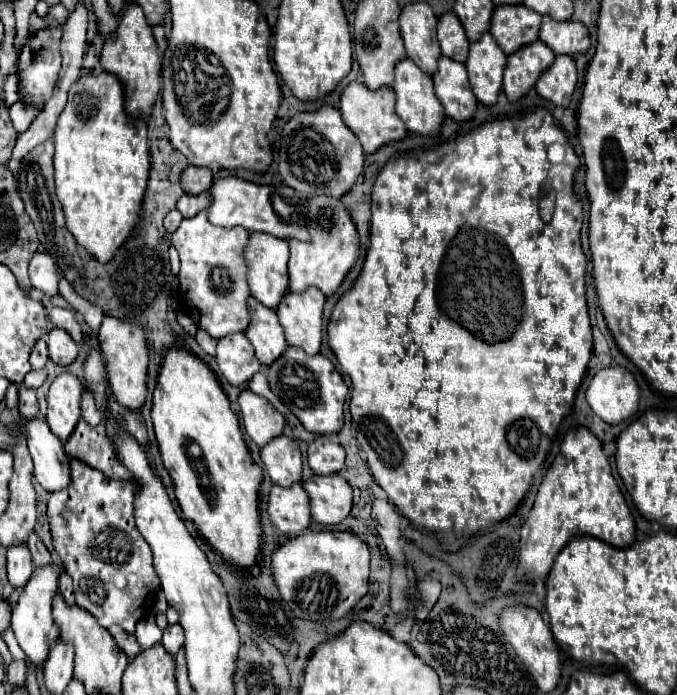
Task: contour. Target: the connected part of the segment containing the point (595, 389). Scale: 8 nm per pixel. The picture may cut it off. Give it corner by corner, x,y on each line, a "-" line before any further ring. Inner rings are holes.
619,365
601,369
587,389
587,403
605,423
617,425
629,419
639,407
637,381

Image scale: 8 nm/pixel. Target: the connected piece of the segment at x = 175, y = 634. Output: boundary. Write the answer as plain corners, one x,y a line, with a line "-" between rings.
167,625
163,629
163,639
161,639
161,645
171,653
175,655
181,647
183,647
183,641
185,641
185,631
181,625

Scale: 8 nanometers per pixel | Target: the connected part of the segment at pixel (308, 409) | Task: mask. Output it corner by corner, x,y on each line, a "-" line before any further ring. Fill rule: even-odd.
289,347
283,357
267,367
267,377
273,393
289,407
301,425
317,435
337,433
343,427
343,407
347,399
347,385
335,365
325,355
307,355
299,347

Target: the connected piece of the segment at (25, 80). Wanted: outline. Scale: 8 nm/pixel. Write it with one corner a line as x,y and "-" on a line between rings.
45,27
27,39
27,45
19,55
19,85
23,101
43,107
51,97
61,69
59,41
59,27

